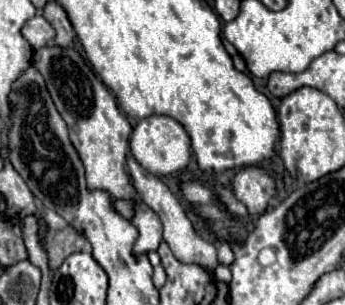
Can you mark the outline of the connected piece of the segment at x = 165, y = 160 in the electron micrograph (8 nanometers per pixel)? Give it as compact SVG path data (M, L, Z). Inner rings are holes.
M151 115L141 119L129 137L129 149L137 159L137 163L157 177L185 169L187 163L191 161L189 135L185 133L181 123L177 123L173 117L167 117L167 115Z

